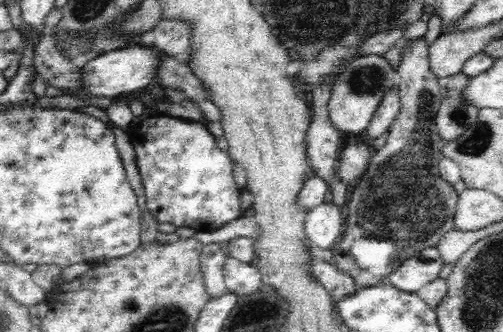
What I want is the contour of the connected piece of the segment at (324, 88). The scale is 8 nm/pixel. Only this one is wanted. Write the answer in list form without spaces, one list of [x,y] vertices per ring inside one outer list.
[[[322,82],[322,84],[316,84],[314,90],[312,90],[312,117],[308,123],[306,129],[305,139],[303,140],[306,153],[306,164],[308,165],[308,173],[312,172],[314,176],[321,178],[325,183],[330,194],[334,197],[334,203],[338,208],[342,208],[342,204],[346,202],[346,196],[348,195],[348,188],[342,184],[340,175],[336,172],[334,164],[338,160],[338,152],[340,152],[341,146],[344,145],[342,138],[342,132],[339,131],[334,123],[330,122],[328,114],[328,101],[330,96],[329,84]]]

